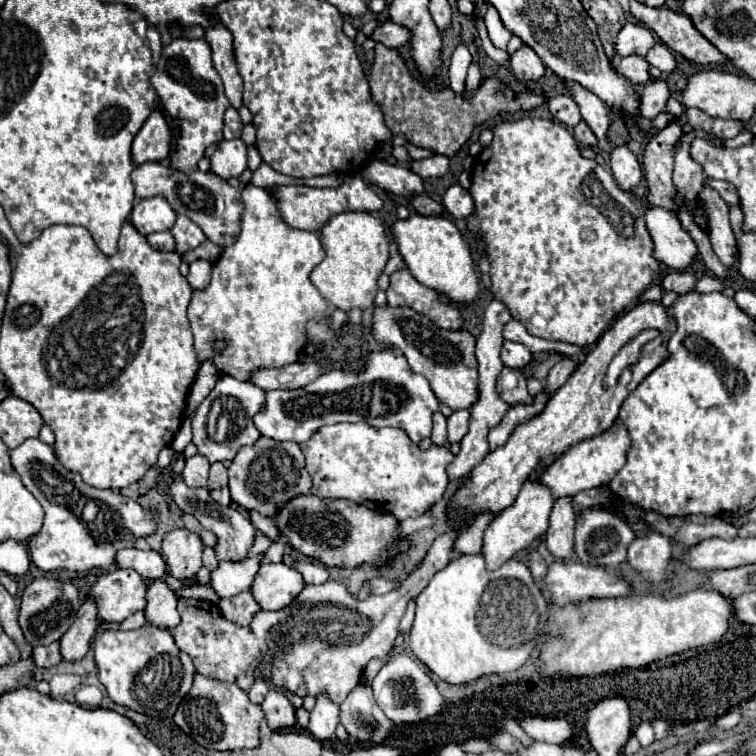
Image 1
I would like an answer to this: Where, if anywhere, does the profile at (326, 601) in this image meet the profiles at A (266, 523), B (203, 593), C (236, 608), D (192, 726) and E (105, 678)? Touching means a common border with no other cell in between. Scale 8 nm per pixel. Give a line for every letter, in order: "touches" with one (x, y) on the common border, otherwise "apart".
A: apart
B: touches (199, 599)
C: touches (232, 620)
D: touches (222, 680)
E: touches (183, 651)

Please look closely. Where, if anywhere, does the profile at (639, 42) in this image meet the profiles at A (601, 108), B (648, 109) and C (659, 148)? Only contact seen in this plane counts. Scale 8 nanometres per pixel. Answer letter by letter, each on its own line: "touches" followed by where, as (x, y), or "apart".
A: apart
B: apart
C: apart

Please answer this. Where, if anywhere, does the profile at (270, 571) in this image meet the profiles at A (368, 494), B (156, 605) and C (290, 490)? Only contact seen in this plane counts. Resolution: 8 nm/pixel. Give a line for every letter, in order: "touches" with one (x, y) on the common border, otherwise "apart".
A: apart
B: apart
C: apart

